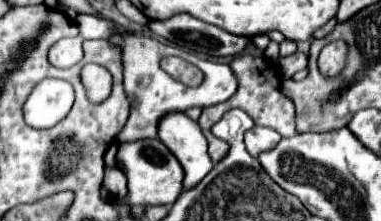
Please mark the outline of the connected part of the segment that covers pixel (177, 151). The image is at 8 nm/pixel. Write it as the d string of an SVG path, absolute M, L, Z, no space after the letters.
M172 112L164 116L160 120L158 138L184 168L184 190L192 190L212 170L214 164L208 156L206 138L198 122L190 120L184 112Z

